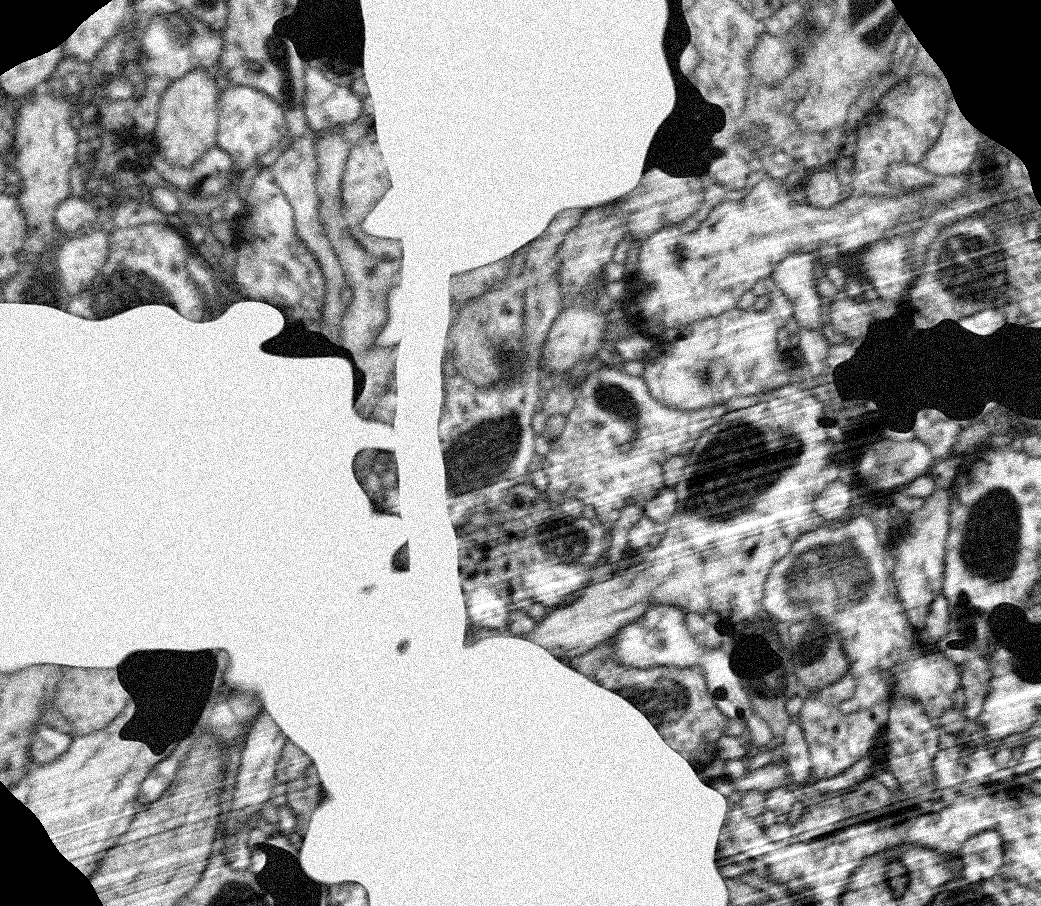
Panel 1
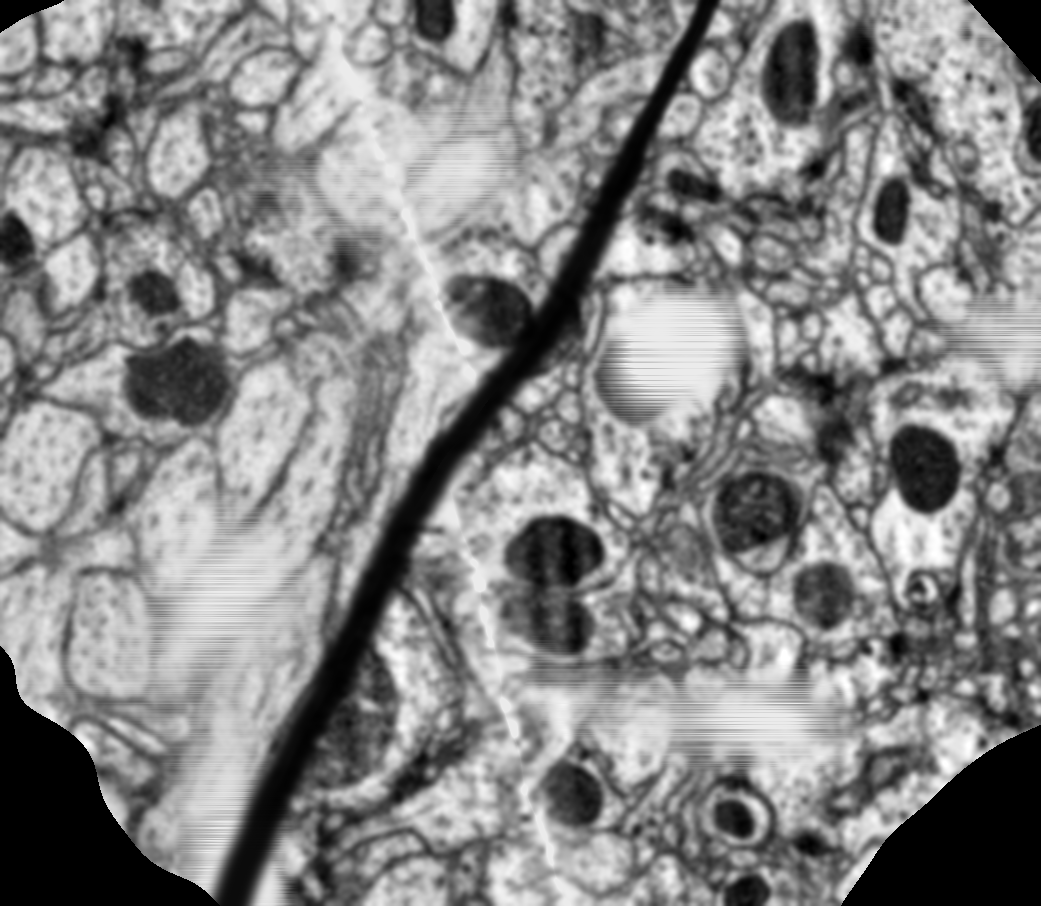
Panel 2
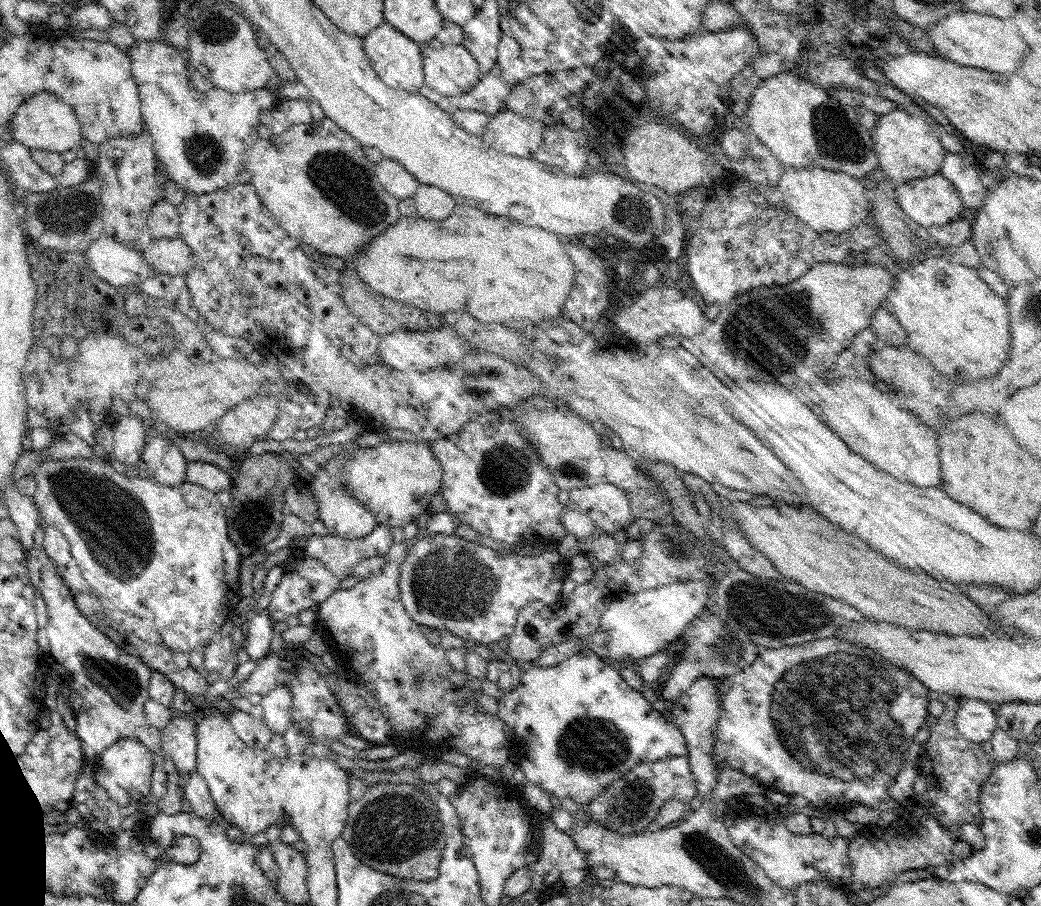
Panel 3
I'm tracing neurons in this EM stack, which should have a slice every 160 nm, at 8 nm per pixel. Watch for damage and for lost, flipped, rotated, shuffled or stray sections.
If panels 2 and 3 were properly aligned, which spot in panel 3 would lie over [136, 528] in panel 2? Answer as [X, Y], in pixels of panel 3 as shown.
[904, 411]

